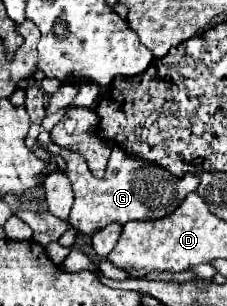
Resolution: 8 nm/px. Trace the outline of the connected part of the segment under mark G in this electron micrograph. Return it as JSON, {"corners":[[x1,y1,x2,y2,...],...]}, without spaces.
{"corners":[[48,144,44,148,50,154,64,156,64,160,68,164,68,170,64,174,70,178,72,188,74,188,74,196,76,196,68,222,82,234,94,234,94,232,98,232,104,226,114,224,114,222,126,224,130,220,164,218,168,214,172,214,174,208,180,206,190,192,196,192,196,188,198,188,198,178,194,174,188,174,184,178,176,178,168,170,164,170,156,164,128,156,118,146,112,148,112,156,110,156,104,178,96,178,88,170,88,164,80,156,76,156,74,152,64,150,56,144]]}

